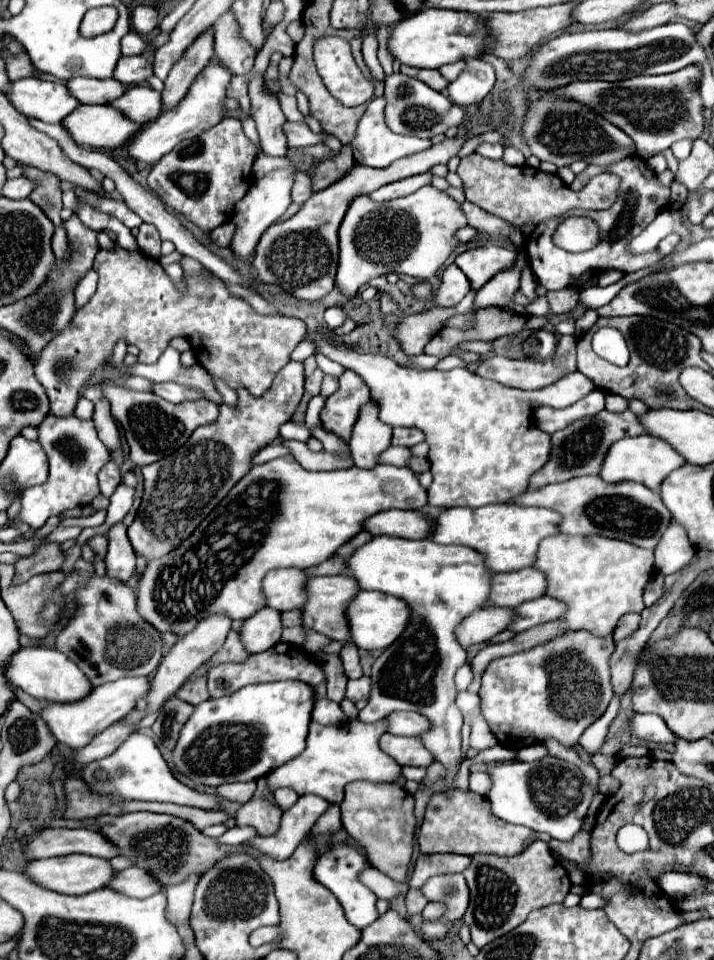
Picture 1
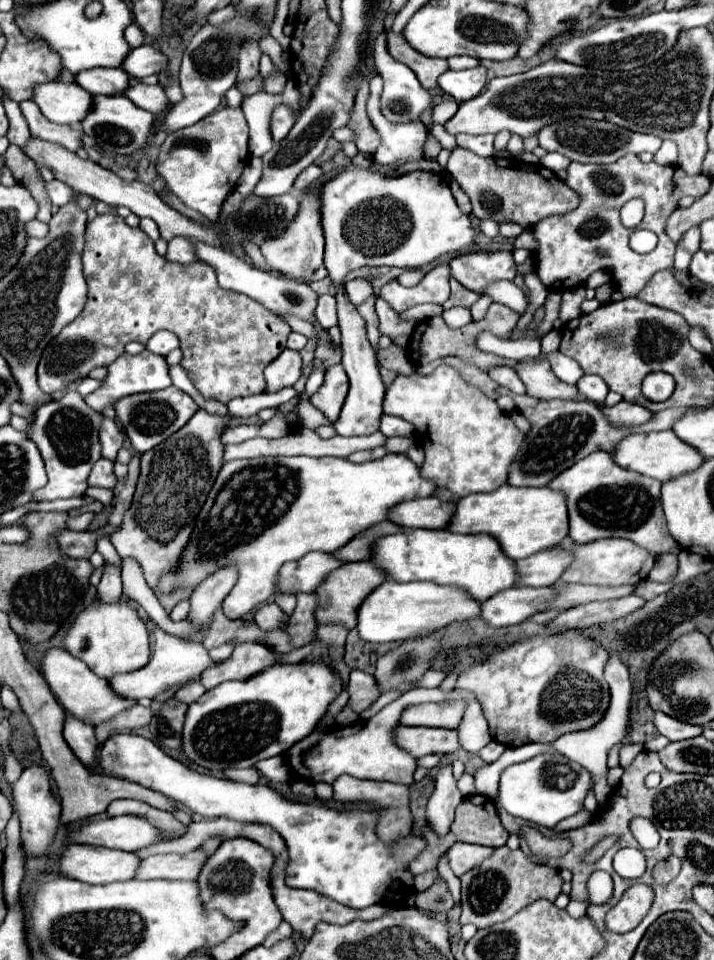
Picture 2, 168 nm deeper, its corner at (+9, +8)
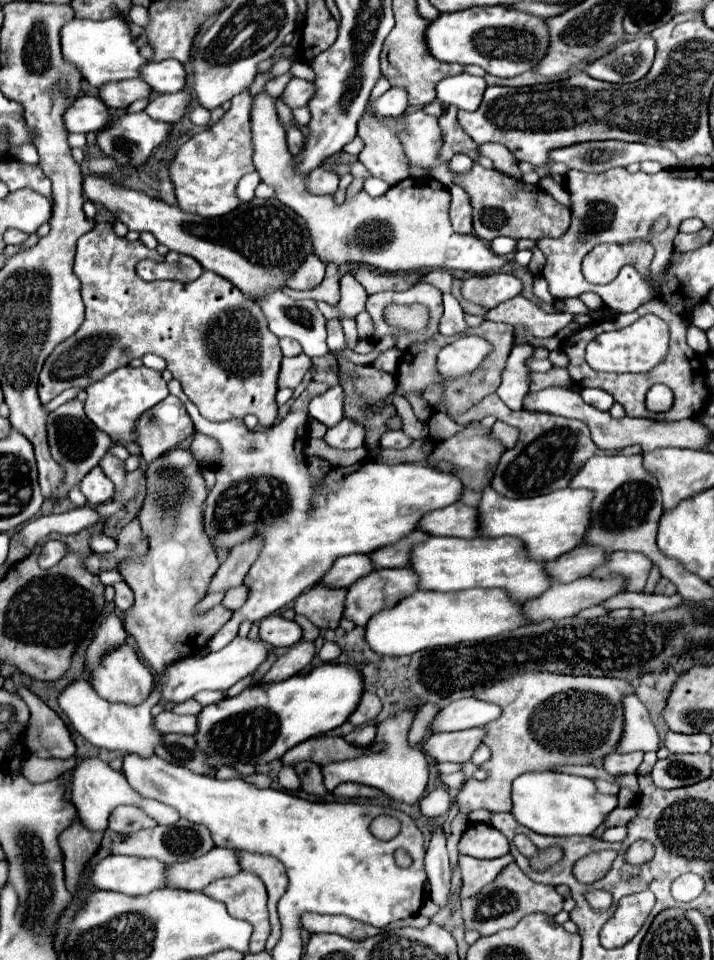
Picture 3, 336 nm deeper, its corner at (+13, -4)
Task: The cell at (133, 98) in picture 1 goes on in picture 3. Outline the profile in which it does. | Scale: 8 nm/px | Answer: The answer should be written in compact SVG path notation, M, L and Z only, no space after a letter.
M175 92L175 94L155 94L151 96L145 112L159 122L177 122L183 118L185 110L189 104L189 94L187 92Z

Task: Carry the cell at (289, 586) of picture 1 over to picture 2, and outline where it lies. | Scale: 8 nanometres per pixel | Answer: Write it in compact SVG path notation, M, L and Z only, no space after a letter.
M309 552L297 562L287 562L279 574L279 590L281 594L301 594L315 592L325 578L337 570L343 560L327 552Z

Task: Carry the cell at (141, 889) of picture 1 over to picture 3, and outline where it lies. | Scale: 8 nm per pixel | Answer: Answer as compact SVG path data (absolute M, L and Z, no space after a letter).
M213 848L211 852L167 866L165 878L167 886L181 888L181 890L203 890L207 884L211 884L217 878L233 876L239 872L241 866L235 860L235 850L229 848Z

